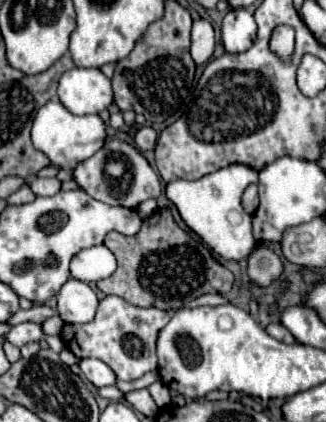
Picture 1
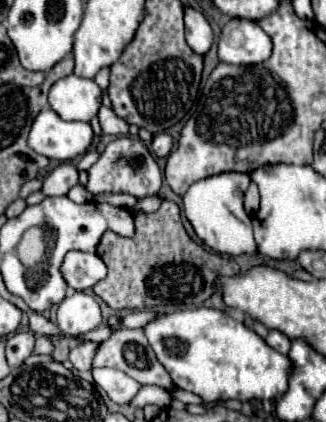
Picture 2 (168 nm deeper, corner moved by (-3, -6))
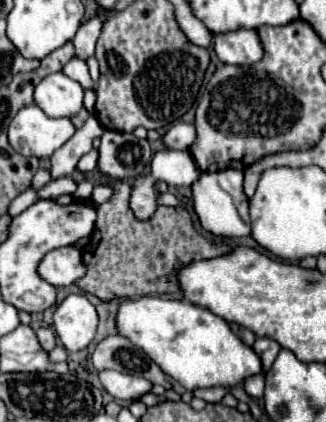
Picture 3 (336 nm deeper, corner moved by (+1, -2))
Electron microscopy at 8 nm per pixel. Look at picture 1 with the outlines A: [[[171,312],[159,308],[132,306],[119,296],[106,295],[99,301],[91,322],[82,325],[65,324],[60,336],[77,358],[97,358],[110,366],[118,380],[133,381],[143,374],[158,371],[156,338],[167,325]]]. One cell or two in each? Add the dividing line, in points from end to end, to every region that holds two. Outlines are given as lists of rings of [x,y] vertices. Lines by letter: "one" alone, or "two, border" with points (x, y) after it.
A: one

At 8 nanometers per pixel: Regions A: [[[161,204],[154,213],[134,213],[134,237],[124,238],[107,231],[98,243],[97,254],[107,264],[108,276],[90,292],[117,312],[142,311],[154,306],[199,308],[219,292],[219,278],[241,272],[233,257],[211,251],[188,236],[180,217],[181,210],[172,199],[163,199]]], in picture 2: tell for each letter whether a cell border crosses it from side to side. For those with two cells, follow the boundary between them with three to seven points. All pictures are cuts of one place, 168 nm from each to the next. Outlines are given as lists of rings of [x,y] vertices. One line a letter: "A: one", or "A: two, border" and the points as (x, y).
A: one

